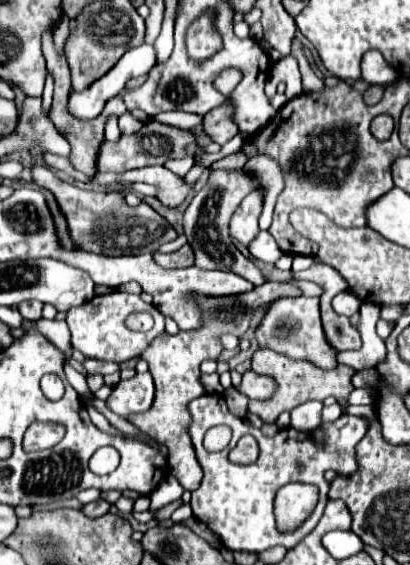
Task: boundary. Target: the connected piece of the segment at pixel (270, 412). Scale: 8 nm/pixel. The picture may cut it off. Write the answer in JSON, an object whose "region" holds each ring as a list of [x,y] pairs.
{"region":[[[260,348],[252,356],[252,370],[256,374],[264,374],[264,376],[270,376],[270,378],[276,380],[276,392],[274,392],[272,398],[268,398],[268,400],[250,400],[250,404],[248,404],[248,412],[258,414],[264,422],[276,422],[276,418],[280,416],[280,412],[292,410],[298,404],[304,404],[308,400],[326,400],[328,396],[334,396],[336,402],[342,406],[344,412],[350,406],[348,404],[348,396],[352,392],[350,378],[356,372],[352,366],[338,364],[334,370],[322,370],[322,368],[314,366],[312,362],[294,360],[294,358],[288,358],[284,354],[274,352],[274,350]]]}

